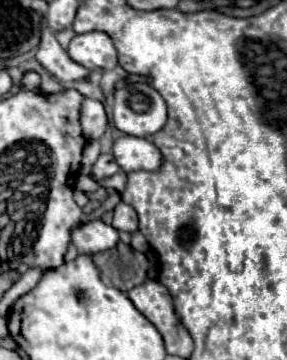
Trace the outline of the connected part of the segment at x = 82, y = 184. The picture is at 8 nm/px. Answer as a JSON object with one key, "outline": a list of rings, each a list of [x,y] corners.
{"outline":[[[79,175],[77,177],[77,185],[75,185],[79,191],[83,191],[83,193],[93,193],[93,191],[97,191],[101,185],[99,183],[95,183],[89,175]]]}

